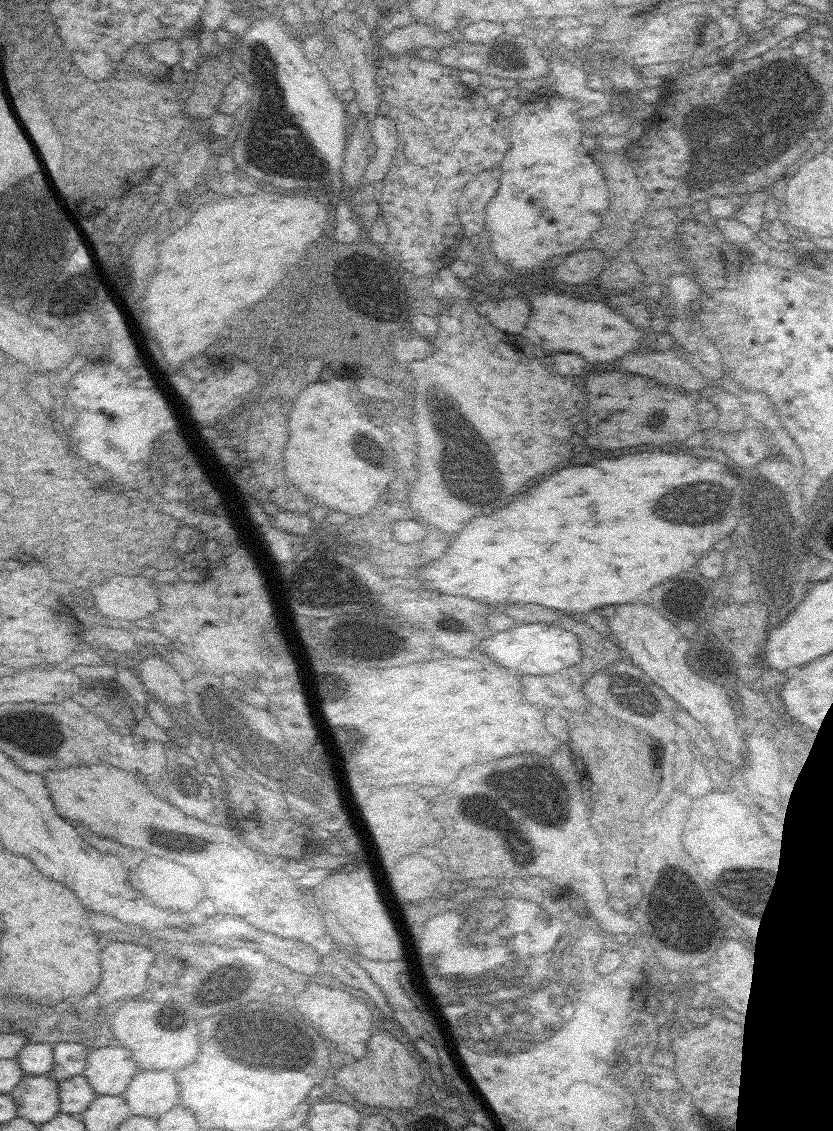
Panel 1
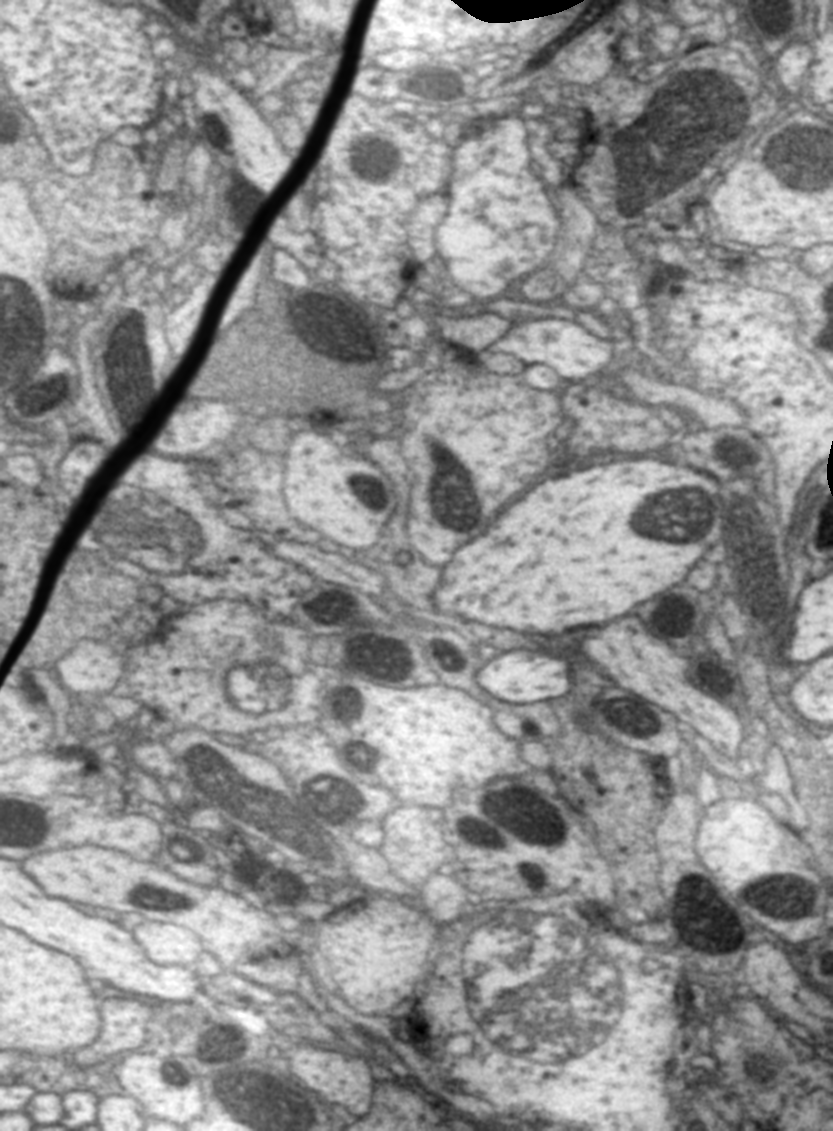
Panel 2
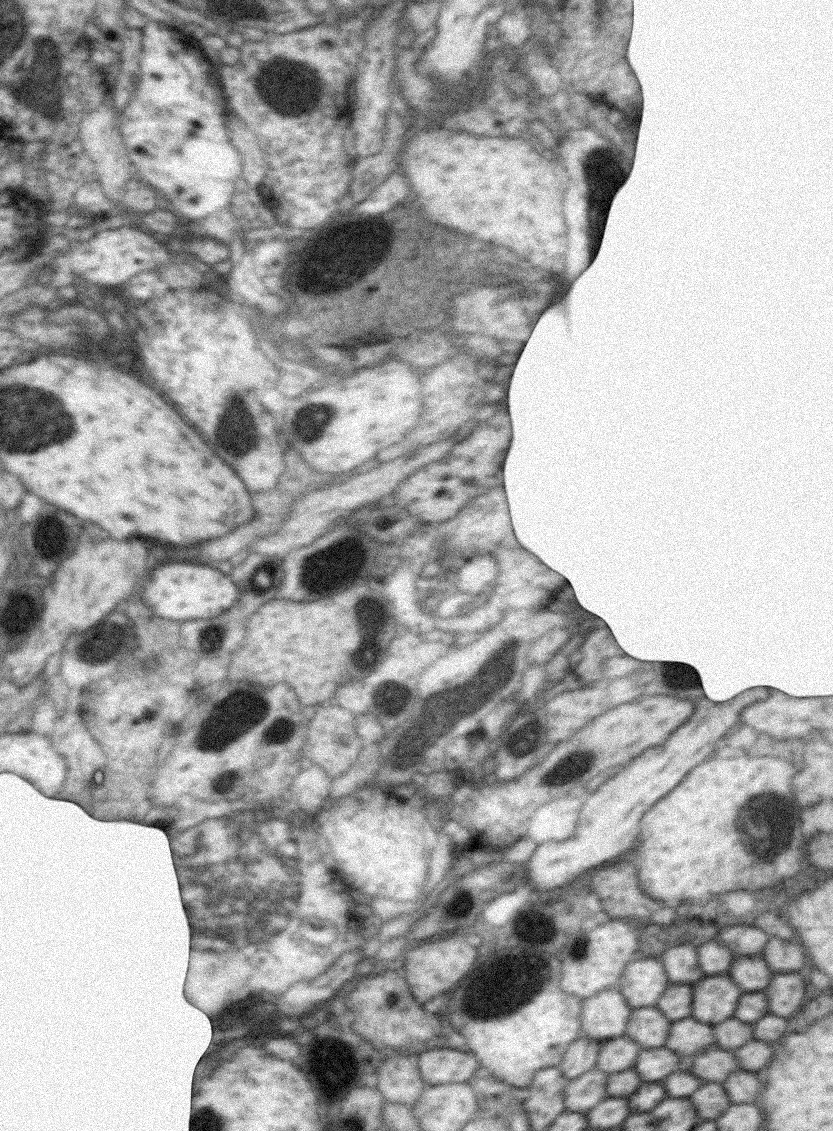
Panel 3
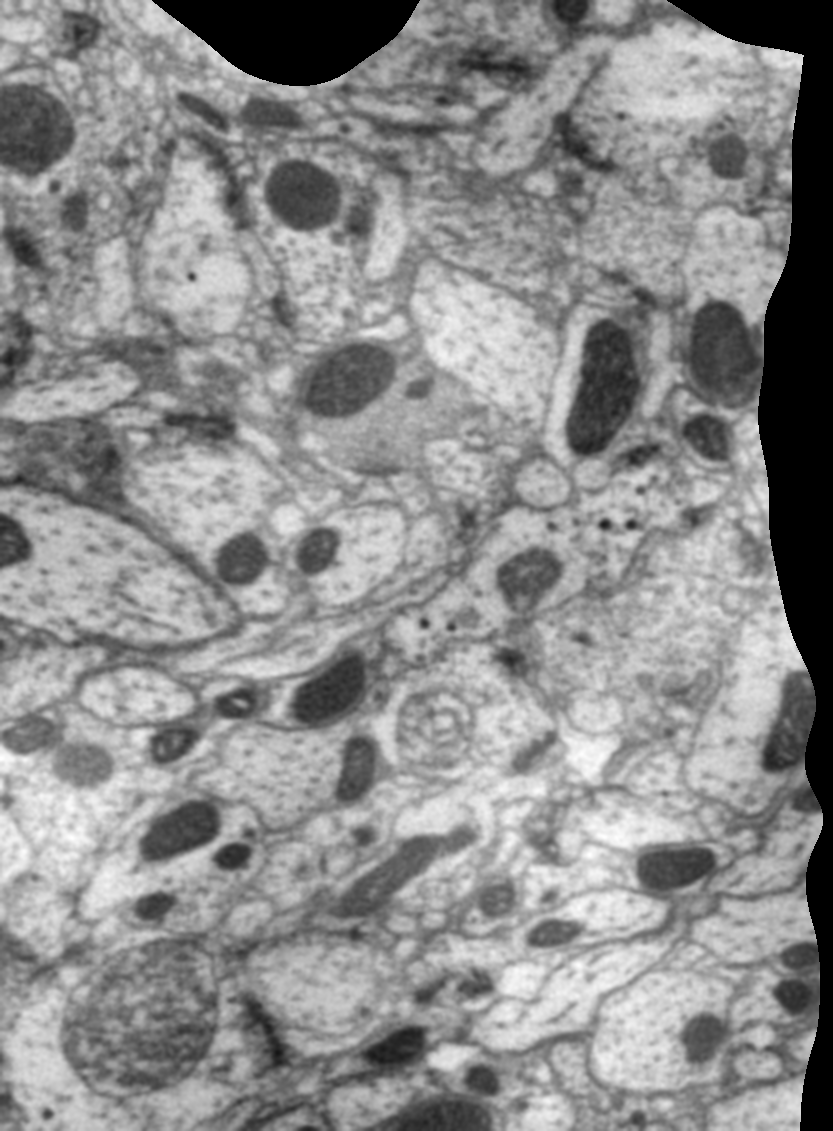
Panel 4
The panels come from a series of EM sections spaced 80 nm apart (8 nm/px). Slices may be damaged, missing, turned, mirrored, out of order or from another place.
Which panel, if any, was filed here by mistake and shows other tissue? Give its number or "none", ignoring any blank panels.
none

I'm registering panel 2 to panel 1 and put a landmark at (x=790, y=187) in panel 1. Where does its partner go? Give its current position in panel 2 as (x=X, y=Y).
(x=720, y=198)

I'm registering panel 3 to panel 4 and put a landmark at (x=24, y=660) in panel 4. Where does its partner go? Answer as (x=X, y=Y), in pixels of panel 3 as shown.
(x=80, y=560)

